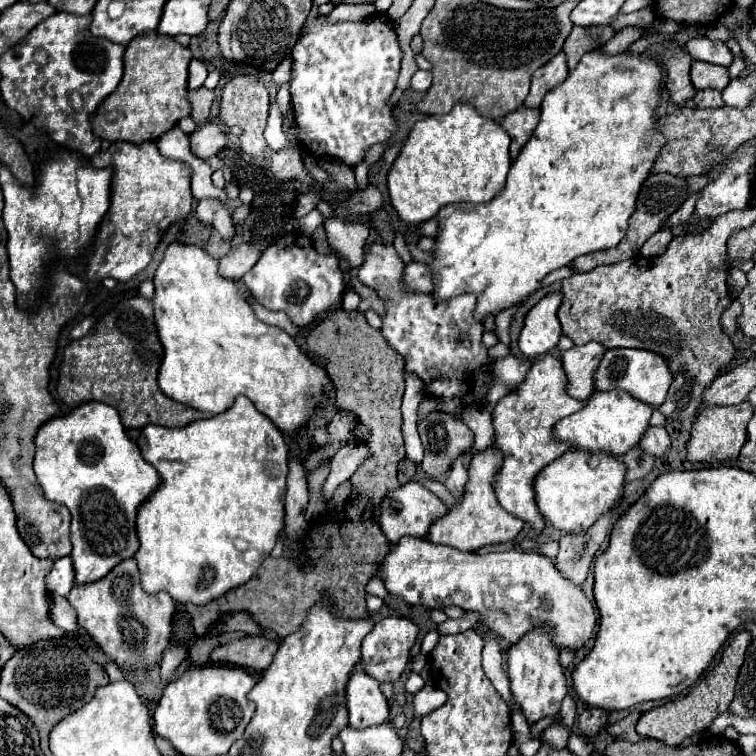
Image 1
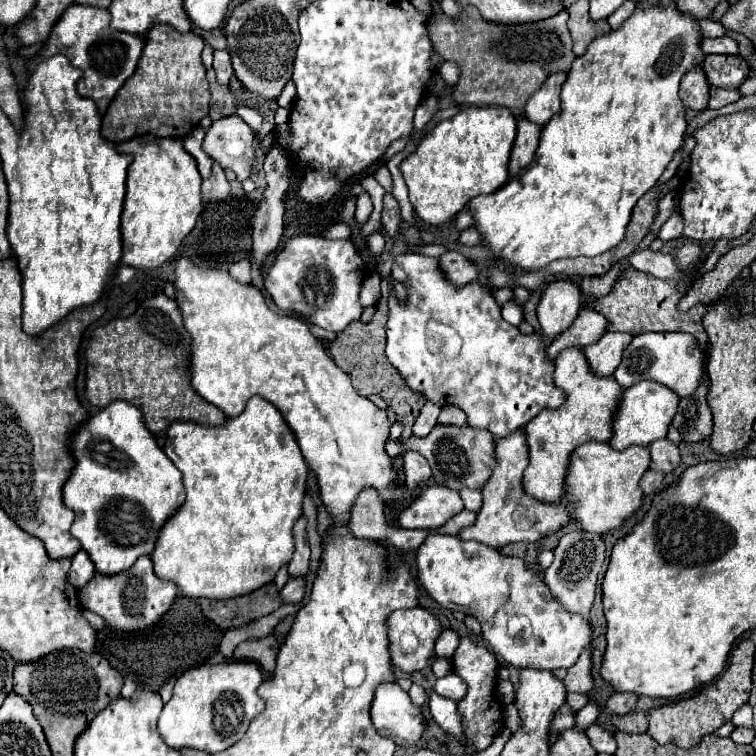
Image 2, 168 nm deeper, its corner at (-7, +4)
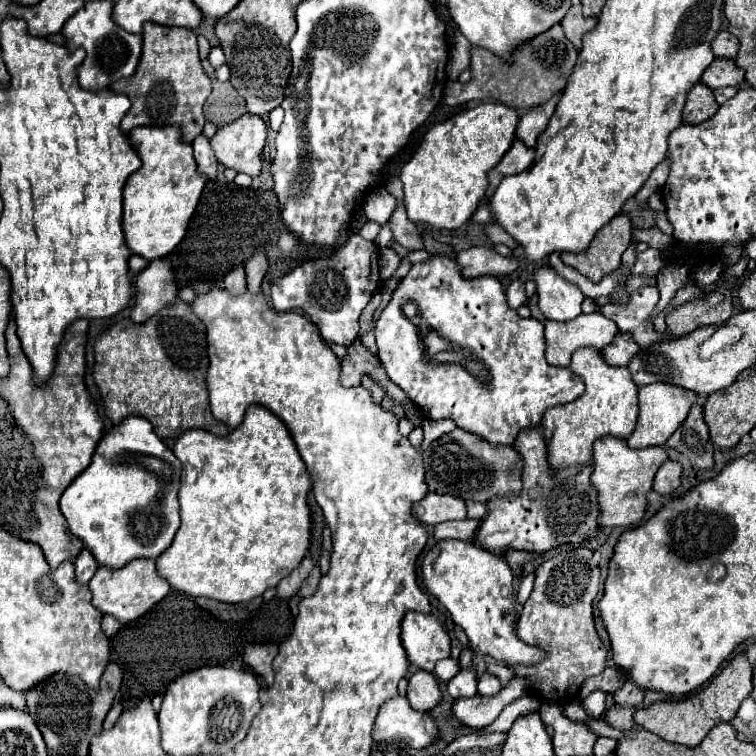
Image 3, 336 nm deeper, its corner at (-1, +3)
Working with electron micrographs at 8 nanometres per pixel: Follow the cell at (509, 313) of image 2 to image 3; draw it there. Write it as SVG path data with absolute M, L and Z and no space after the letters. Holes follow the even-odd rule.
M514 280L508 290L506 290L506 300L510 304L510 308L518 310L522 304L526 304L526 296L524 296L524 284L520 280Z

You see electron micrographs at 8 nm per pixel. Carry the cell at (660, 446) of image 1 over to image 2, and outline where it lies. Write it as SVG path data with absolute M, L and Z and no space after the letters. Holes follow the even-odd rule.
M660 439L650 445L652 455L652 469L658 473L672 473L680 465L680 453L678 445L670 443L668 439Z

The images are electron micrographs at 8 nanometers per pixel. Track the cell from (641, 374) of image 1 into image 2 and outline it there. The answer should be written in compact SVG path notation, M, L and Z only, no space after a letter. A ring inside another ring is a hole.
M646 333L634 337L634 341L626 347L620 367L614 371L618 383L628 389L644 379L664 383L666 387L672 387L680 397L694 395L700 381L704 381L706 375L706 351L702 351L696 343L696 339L690 333Z

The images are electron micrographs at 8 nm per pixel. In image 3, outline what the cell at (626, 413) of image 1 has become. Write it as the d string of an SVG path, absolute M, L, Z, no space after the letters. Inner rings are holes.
M654 382L650 386L638 388L638 420L634 432L626 438L630 448L648 448L648 446L662 446L670 438L670 434L684 422L690 406L698 400L698 396L690 390L684 390L674 384Z

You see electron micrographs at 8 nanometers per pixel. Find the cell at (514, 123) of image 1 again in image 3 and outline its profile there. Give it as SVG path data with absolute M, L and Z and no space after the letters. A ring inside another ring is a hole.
M516 138L514 144L510 146L510 150L504 154L504 158L500 160L500 164L496 168L492 168L488 172L488 180L490 186L486 190L486 196L490 198L494 194L494 190L498 188L498 184L502 182L502 178L510 176L510 174L518 174L524 172L526 168L530 168L534 162L534 148L528 148L524 144L520 144L520 140Z

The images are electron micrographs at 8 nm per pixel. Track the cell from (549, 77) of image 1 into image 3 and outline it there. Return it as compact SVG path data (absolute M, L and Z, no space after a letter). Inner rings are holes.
M552 96L548 102L540 104L540 106L534 106L534 108L530 108L526 114L520 116L516 136L518 136L526 146L532 146L532 148L534 148L538 134L546 130L548 120L550 120L550 116L554 114L554 108L556 108L558 100L560 100L560 96Z

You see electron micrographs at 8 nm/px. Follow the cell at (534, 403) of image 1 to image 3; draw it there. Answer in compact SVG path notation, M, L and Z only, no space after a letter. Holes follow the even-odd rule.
M578 348L568 368L582 376L586 390L578 400L550 408L542 418L548 464L552 472L568 466L586 466L592 456L592 442L606 434L618 438L630 436L638 414L638 386L632 382L630 372L626 368L608 366L596 348Z

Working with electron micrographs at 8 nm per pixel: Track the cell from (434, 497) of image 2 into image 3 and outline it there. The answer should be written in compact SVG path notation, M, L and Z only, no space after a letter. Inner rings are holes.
M426 494L422 502L416 502L412 508L412 516L420 520L424 526L434 526L446 520L464 520L466 506L464 500L450 494Z

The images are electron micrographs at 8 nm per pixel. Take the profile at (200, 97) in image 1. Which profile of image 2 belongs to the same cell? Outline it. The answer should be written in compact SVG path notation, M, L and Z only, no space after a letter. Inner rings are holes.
M208 69L208 81L210 81L210 89L212 89L212 101L210 101L210 117L222 119L222 117L230 117L236 113L236 103L232 99L232 93L228 89L228 85L220 85L216 81L216 73L214 69Z

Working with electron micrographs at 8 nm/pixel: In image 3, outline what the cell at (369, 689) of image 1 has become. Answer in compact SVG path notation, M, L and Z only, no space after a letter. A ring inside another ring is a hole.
M396 696L380 706L372 738L386 744L408 744L426 748L438 736L438 728L428 712L414 710L404 696Z

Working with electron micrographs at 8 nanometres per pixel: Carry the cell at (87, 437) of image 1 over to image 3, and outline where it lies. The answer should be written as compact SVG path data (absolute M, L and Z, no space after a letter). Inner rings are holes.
M126 416L126 420L102 434L90 466L74 478L74 482L64 490L60 498L60 510L68 520L70 534L84 542L84 546L96 558L98 566L106 566L110 570L120 570L134 558L158 558L172 544L180 526L180 474L182 464L154 434L152 424L140 416Z

